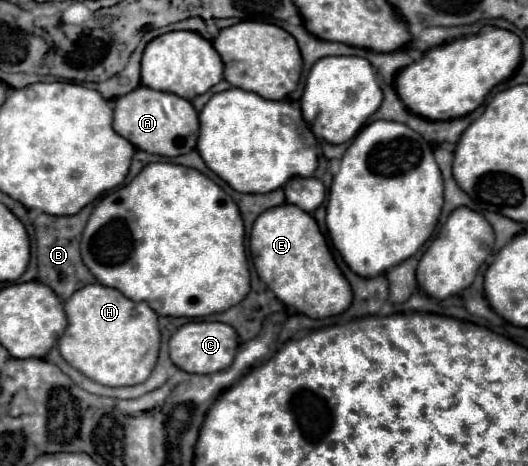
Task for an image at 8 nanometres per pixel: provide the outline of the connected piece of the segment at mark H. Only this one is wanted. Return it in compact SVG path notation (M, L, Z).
M100 283L78 289L66 303L68 327L58 339L60 355L88 379L108 387L144 383L158 359L160 329L158 315L148 303L136 303L118 289Z

